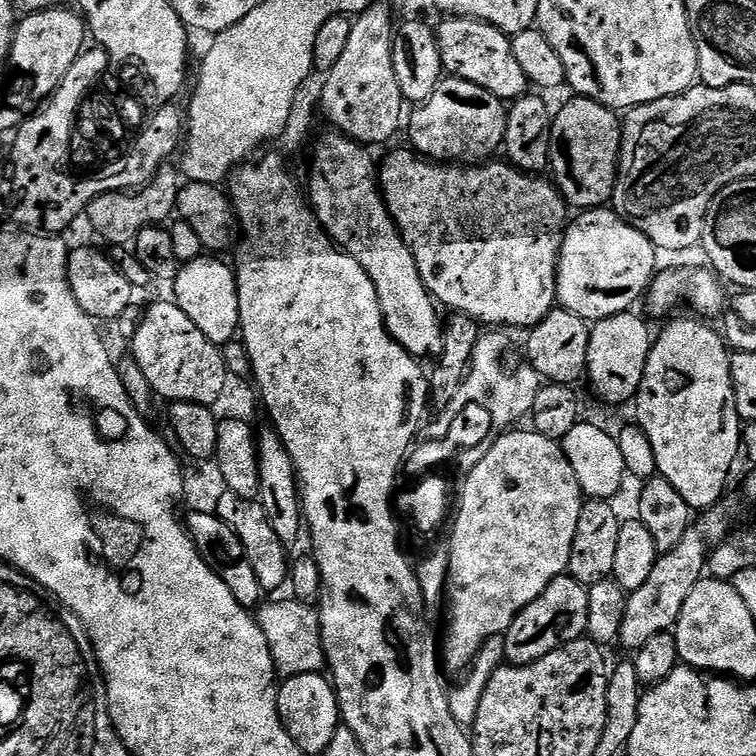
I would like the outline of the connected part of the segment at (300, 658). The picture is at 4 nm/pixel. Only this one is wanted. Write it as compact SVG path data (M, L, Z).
M295 598L270 600L261 603L256 612L259 628L266 636L274 660L277 675L281 679L297 677L298 674L321 673L326 666L324 647L321 642L320 613L309 604Z

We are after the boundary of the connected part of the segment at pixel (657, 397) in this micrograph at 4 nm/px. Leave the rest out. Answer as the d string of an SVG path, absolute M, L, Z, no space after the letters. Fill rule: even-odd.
M692 318L696 320L672 320L669 319L661 332L653 339L652 349L648 355L646 362L646 370L642 378L642 386L636 392L634 407L636 407L635 423L646 434L646 438L650 438L650 446L654 446L654 462L656 463L657 473L666 478L666 482L670 482L670 486L674 486L674 490L678 490L678 494L682 494L684 499L693 510L707 510L717 507L721 503L720 500L724 496L724 491L728 488L728 475L732 472L732 467L736 464L736 459L742 456L742 421L738 410L736 409L736 399L734 398L734 382L732 381L732 358L730 349L724 342L724 337L719 331L716 332L711 328L711 323L705 322L700 318Z

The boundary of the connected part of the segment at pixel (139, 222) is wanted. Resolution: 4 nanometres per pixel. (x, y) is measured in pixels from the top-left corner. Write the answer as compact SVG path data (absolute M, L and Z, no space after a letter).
M165 162L156 175L139 190L103 193L94 198L86 211L86 219L102 239L109 240L112 244L131 245L136 239L136 233L142 229L160 226L173 219L181 187L182 173L179 167L175 163Z

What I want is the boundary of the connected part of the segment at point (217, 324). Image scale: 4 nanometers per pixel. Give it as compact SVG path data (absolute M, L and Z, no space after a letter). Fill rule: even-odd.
M205 254L190 262L181 264L176 279L171 281L171 295L174 303L214 342L217 346L225 346L232 339L237 339L240 330L240 307L238 306L238 286L236 274L231 263L228 264L216 254Z

